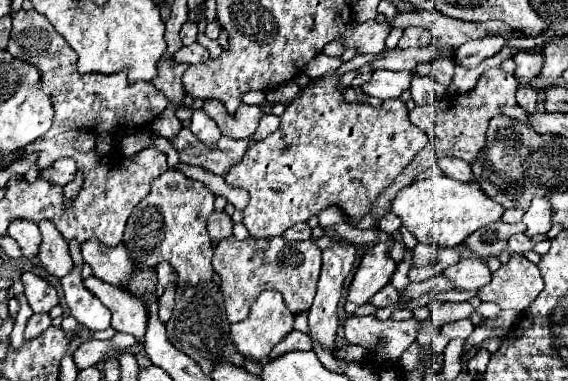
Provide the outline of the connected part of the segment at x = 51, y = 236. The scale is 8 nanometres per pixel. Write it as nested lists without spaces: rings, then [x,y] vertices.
[[[40,221],[38,227],[42,233],[42,245],[40,245],[38,259],[42,261],[44,269],[50,275],[58,279],[66,277],[74,267],[72,257],[68,253],[68,243],[64,241],[62,233],[58,233],[58,229],[50,221]]]

